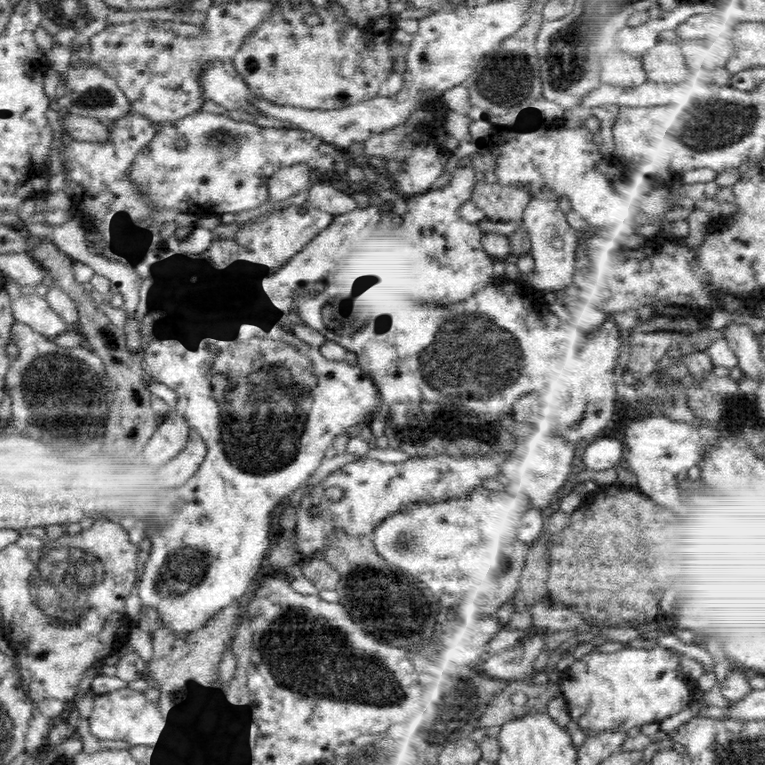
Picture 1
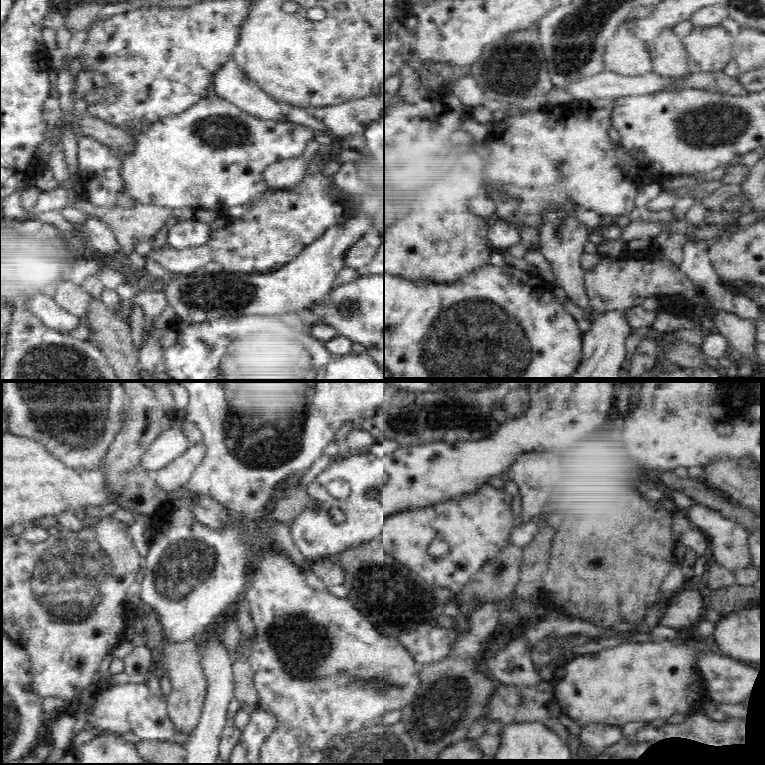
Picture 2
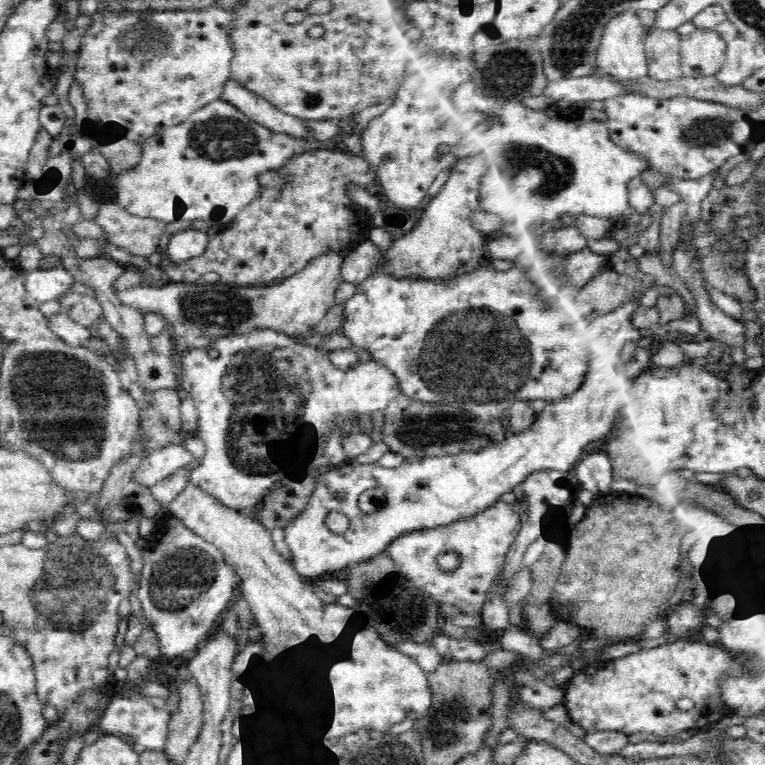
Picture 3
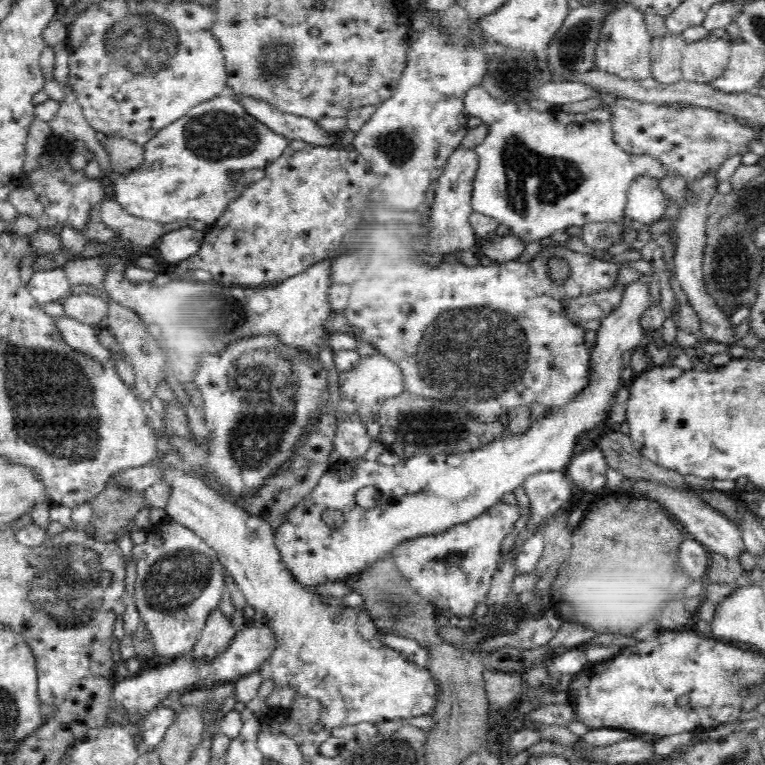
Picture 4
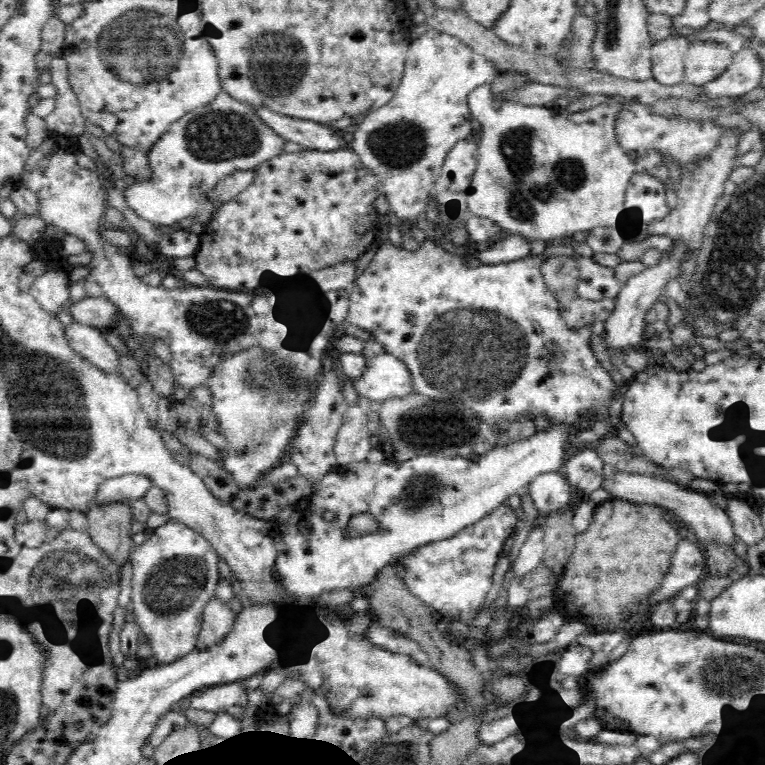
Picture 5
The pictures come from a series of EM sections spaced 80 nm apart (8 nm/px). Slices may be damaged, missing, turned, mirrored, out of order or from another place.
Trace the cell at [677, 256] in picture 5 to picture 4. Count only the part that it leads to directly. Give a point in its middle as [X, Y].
[424, 496]

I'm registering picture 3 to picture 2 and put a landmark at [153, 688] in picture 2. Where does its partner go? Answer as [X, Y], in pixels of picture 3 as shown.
[153, 695]

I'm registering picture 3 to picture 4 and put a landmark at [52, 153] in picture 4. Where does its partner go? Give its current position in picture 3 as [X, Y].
[54, 157]

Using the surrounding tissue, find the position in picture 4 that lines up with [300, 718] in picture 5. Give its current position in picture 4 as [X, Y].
[300, 718]

